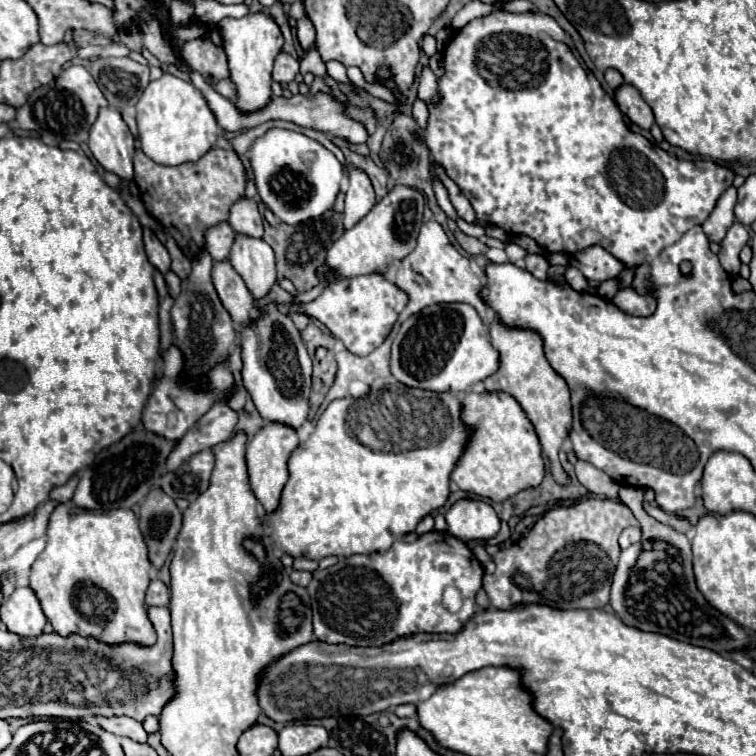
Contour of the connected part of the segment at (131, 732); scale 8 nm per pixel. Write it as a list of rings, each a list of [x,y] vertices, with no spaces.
[[[113,716],[113,718],[95,718],[107,732],[115,734],[115,736],[127,736],[139,744],[147,742],[147,732],[143,730],[143,726],[127,716]]]

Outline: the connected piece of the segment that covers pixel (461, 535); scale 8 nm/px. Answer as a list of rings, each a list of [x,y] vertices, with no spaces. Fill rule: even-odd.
[[[457,500],[449,512],[445,514],[449,534],[467,542],[473,538],[489,540],[499,532],[499,516],[491,508],[491,504],[483,500]]]

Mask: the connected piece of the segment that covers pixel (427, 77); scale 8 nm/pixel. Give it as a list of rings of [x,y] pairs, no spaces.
[[[423,68],[421,76],[419,76],[419,98],[429,102],[437,102],[439,94],[437,94],[437,76],[433,74],[431,68]]]

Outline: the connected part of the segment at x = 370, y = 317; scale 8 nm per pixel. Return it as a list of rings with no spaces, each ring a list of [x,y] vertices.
[[[369,274],[369,276],[351,278],[351,280],[345,280],[345,278],[335,280],[321,292],[317,300],[309,304],[293,306],[289,314],[299,310],[311,318],[321,320],[333,332],[333,336],[345,344],[349,352],[357,356],[367,356],[377,346],[383,344],[399,312],[405,308],[405,304],[407,304],[407,294],[403,290],[399,290],[381,274]]]

